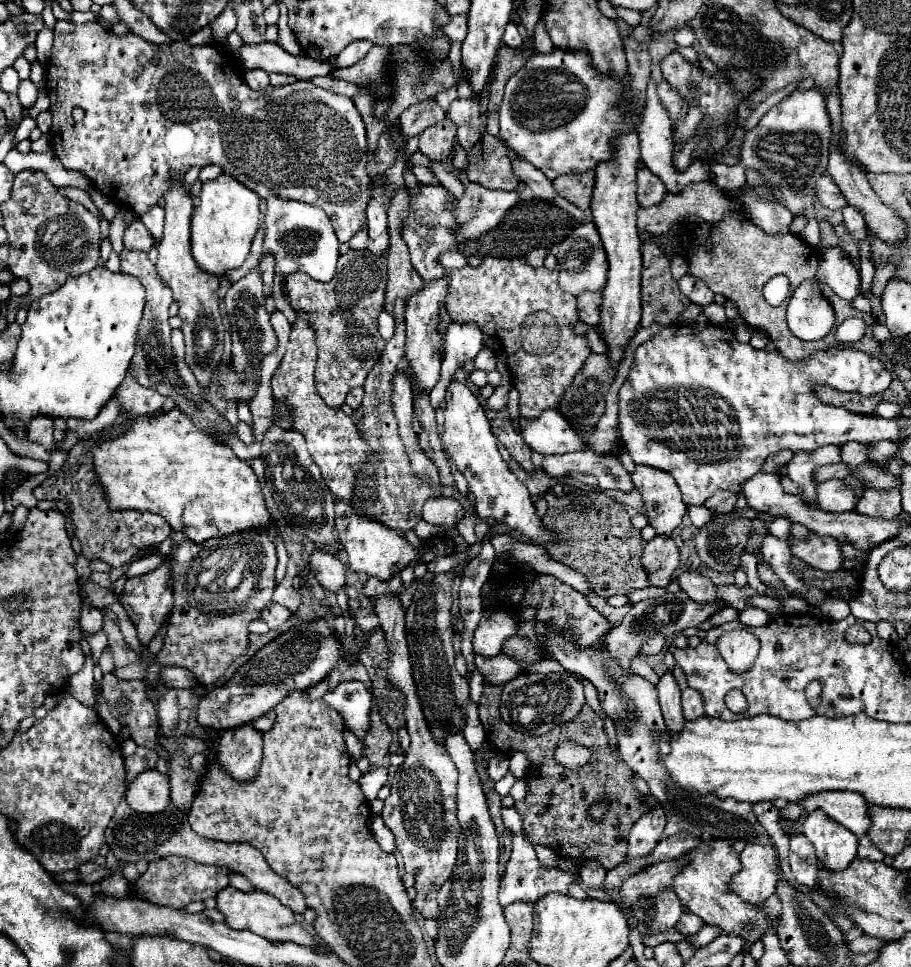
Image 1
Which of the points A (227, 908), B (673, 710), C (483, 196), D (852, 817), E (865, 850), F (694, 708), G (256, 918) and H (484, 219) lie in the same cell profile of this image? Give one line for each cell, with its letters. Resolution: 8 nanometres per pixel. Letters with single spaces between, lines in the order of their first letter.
A G
B
C H
D
E
F

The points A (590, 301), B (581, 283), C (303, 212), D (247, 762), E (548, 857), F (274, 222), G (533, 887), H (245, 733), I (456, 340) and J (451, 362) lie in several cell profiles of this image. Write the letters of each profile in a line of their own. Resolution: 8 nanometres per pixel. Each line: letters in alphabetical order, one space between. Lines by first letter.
A
B
C F
D H
E
G
I J

